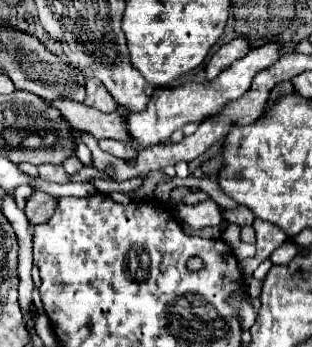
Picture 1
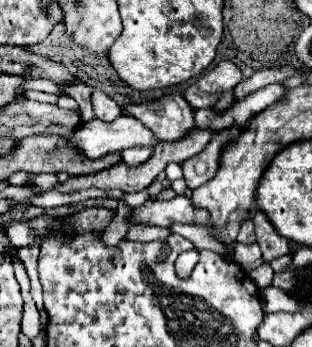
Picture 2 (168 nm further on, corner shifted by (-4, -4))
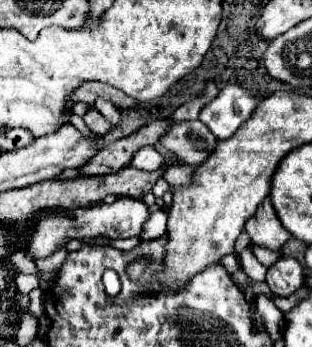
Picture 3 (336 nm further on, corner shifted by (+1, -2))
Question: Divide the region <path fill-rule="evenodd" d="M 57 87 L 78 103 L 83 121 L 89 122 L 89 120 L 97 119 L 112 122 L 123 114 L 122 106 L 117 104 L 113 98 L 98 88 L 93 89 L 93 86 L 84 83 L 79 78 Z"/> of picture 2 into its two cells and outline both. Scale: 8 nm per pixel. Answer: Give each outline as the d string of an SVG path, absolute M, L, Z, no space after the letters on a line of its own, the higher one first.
M79 78L69 81L68 84L61 84L57 86L61 91L66 92L66 95L71 96L80 106L82 111L82 120L89 122L89 120L95 119L94 109L91 106L91 94L93 92L93 86L84 83Z
M94 88L91 94L91 106L94 109L95 119L103 122L112 122L123 114L122 106L98 88Z

